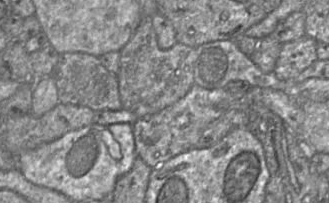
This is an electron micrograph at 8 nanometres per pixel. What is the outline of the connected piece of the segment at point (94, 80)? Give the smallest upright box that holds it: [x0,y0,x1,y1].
[52,52,123,111]

